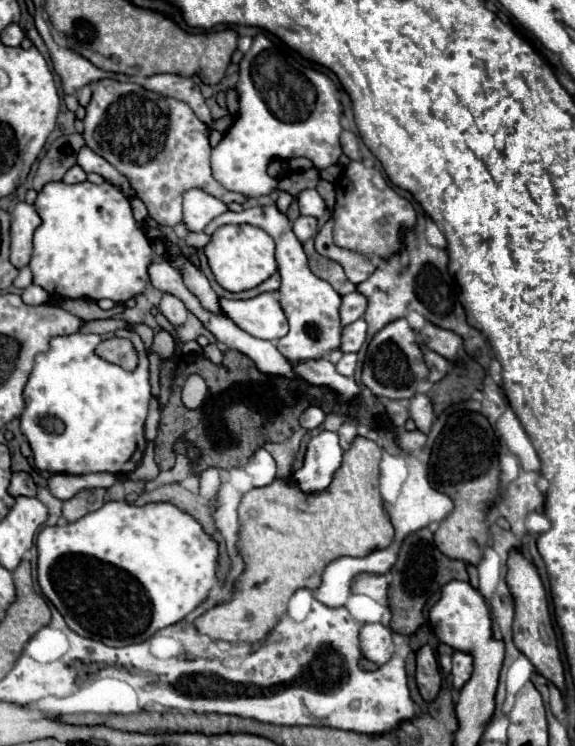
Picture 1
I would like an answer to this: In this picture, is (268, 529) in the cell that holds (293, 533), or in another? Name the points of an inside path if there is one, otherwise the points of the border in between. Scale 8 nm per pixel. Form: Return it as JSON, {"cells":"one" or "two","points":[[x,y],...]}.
{"cells":"one","points":[[280,540]]}

